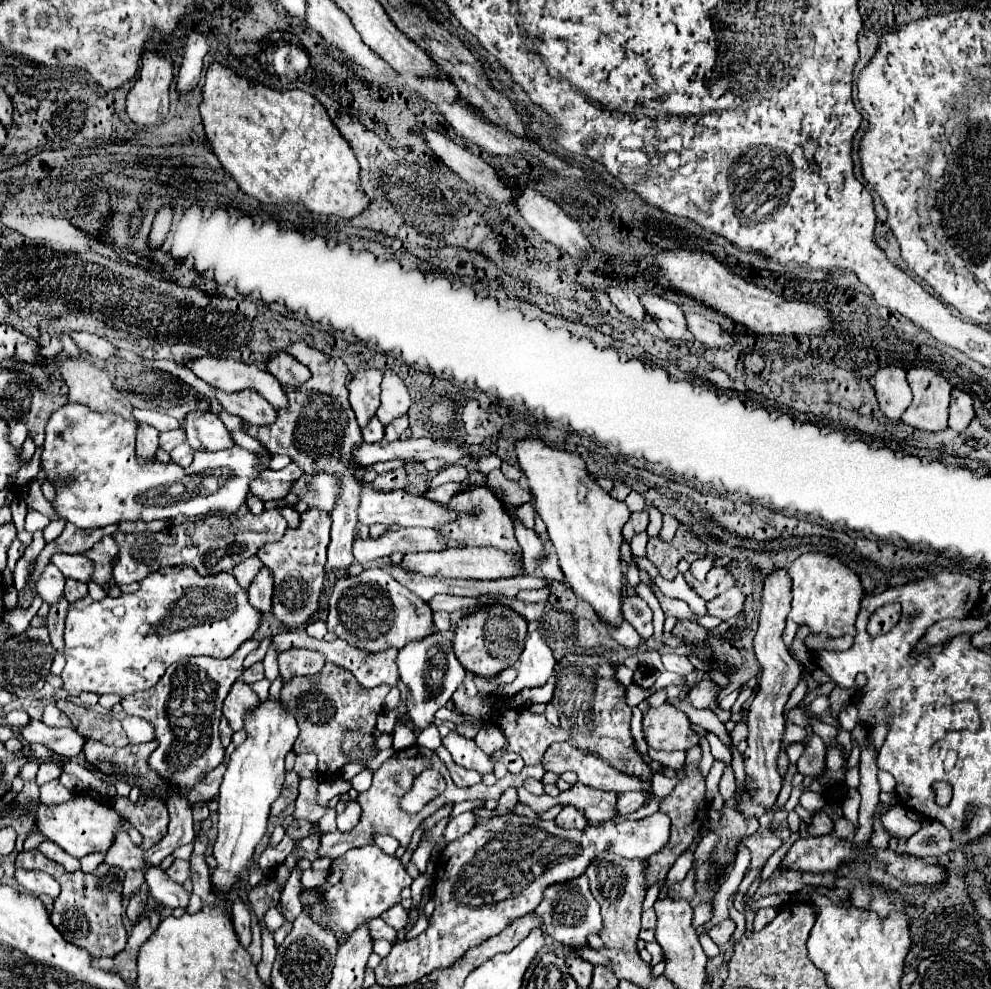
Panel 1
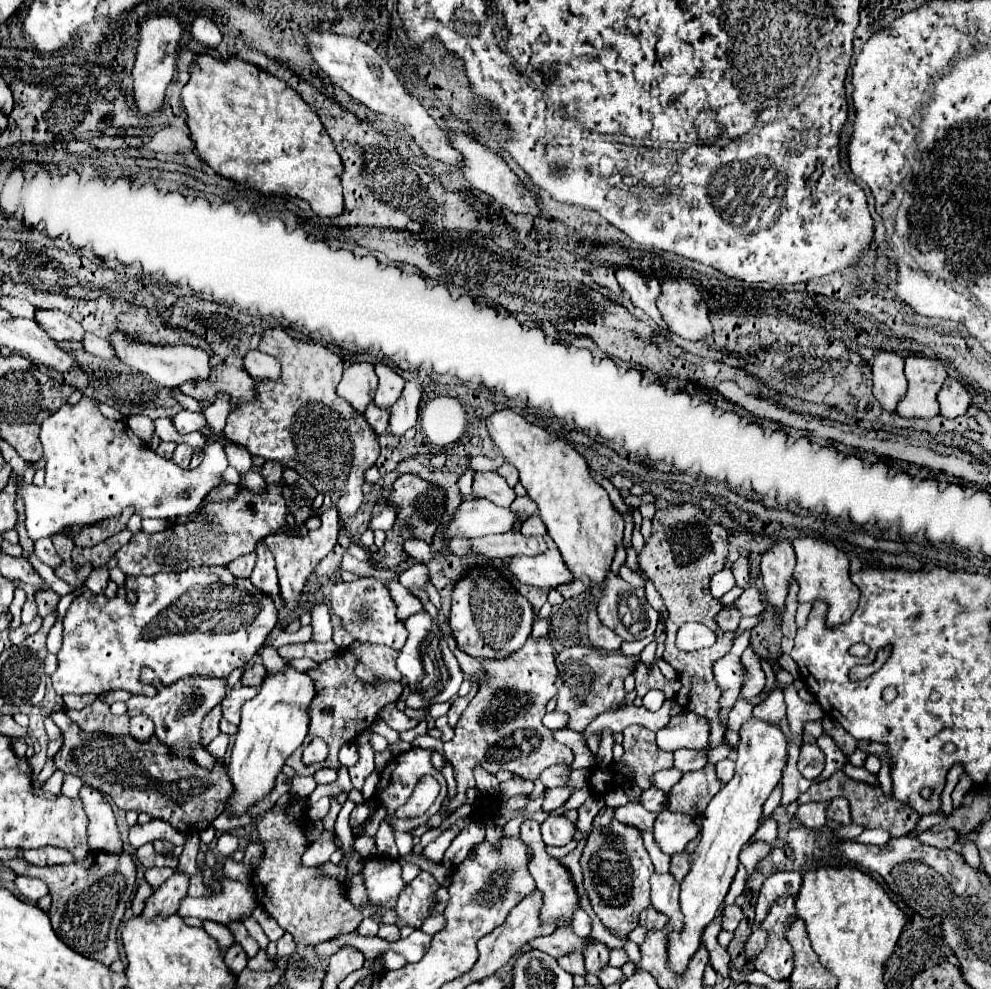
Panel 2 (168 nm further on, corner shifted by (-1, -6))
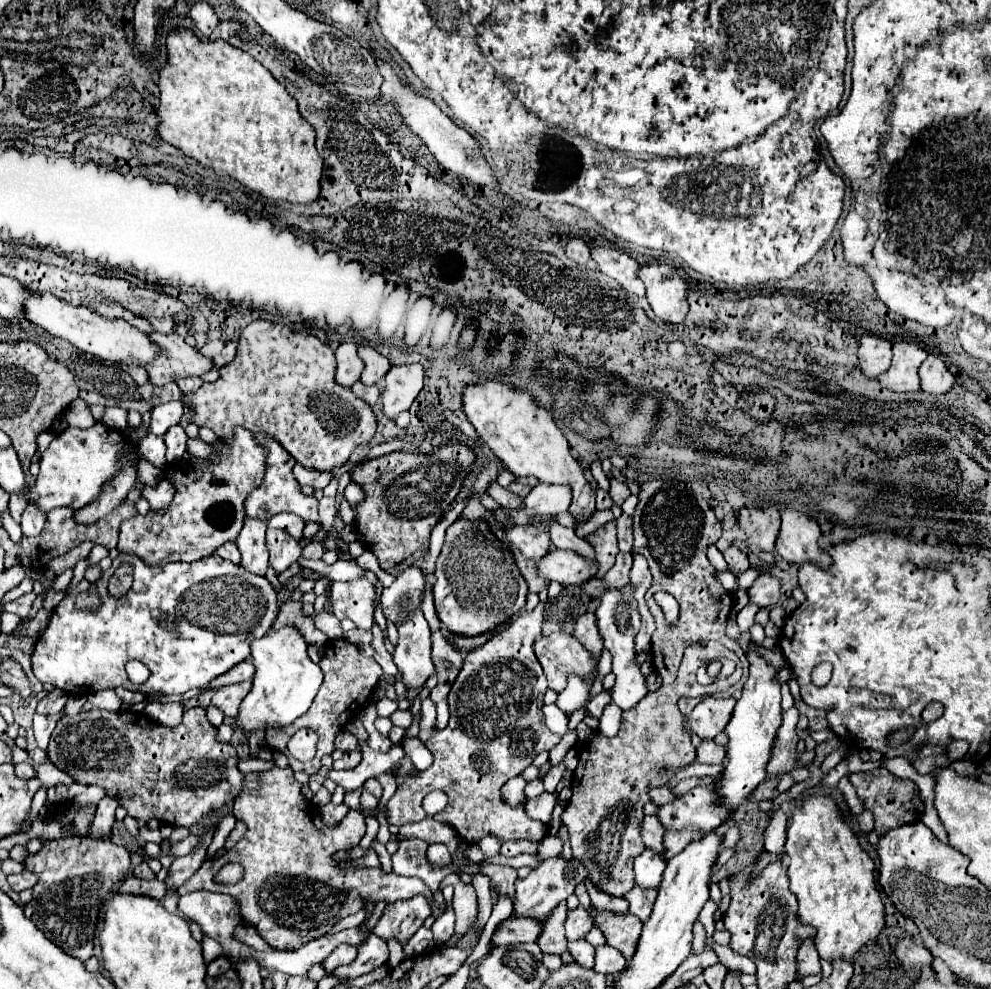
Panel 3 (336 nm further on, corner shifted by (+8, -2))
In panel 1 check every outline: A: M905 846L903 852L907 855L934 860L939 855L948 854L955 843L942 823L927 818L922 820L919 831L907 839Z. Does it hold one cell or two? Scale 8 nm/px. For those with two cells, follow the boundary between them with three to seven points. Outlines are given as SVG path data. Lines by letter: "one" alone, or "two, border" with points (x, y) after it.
A: one

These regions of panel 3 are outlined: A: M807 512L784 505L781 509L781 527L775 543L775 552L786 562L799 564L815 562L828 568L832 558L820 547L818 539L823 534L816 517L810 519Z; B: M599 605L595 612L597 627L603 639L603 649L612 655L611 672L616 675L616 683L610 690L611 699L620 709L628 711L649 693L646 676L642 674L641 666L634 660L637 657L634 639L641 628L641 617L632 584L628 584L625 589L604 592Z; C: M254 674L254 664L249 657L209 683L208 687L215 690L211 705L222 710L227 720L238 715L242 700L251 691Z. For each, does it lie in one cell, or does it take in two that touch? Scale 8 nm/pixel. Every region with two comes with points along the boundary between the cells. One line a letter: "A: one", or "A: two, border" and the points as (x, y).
A: one
B: one
C: two, border (252, 680), (246, 679), (237, 683), (223, 685), (215, 690)

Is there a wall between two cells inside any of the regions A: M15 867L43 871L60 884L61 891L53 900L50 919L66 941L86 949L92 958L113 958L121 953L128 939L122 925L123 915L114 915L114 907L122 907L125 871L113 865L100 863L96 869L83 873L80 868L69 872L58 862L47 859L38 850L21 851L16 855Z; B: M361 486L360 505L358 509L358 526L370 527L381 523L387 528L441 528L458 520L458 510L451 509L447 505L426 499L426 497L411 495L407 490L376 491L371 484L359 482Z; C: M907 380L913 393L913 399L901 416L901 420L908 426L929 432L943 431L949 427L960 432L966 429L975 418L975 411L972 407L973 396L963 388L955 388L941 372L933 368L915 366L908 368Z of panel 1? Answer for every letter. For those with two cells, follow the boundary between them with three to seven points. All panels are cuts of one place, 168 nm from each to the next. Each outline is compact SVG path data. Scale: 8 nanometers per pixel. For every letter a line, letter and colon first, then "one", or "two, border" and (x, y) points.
A: one
B: one
C: two, border (954, 387), (950, 392), (948, 404), (948, 426)

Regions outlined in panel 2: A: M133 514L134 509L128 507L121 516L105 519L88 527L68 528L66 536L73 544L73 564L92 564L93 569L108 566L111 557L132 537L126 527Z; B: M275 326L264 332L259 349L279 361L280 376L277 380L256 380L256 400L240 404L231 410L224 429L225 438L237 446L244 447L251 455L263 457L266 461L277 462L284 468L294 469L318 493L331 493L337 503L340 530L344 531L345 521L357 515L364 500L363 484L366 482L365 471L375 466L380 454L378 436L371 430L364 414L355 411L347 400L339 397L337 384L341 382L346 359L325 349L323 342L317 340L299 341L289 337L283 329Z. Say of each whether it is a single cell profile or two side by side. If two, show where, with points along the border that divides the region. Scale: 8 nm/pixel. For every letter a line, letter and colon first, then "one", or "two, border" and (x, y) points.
A: two, border (125, 529), (93, 546), (73, 547)
B: one

